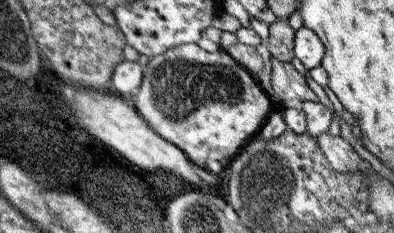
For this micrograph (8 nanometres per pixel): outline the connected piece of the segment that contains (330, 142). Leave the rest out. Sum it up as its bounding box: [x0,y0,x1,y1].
[317,132,360,173]

